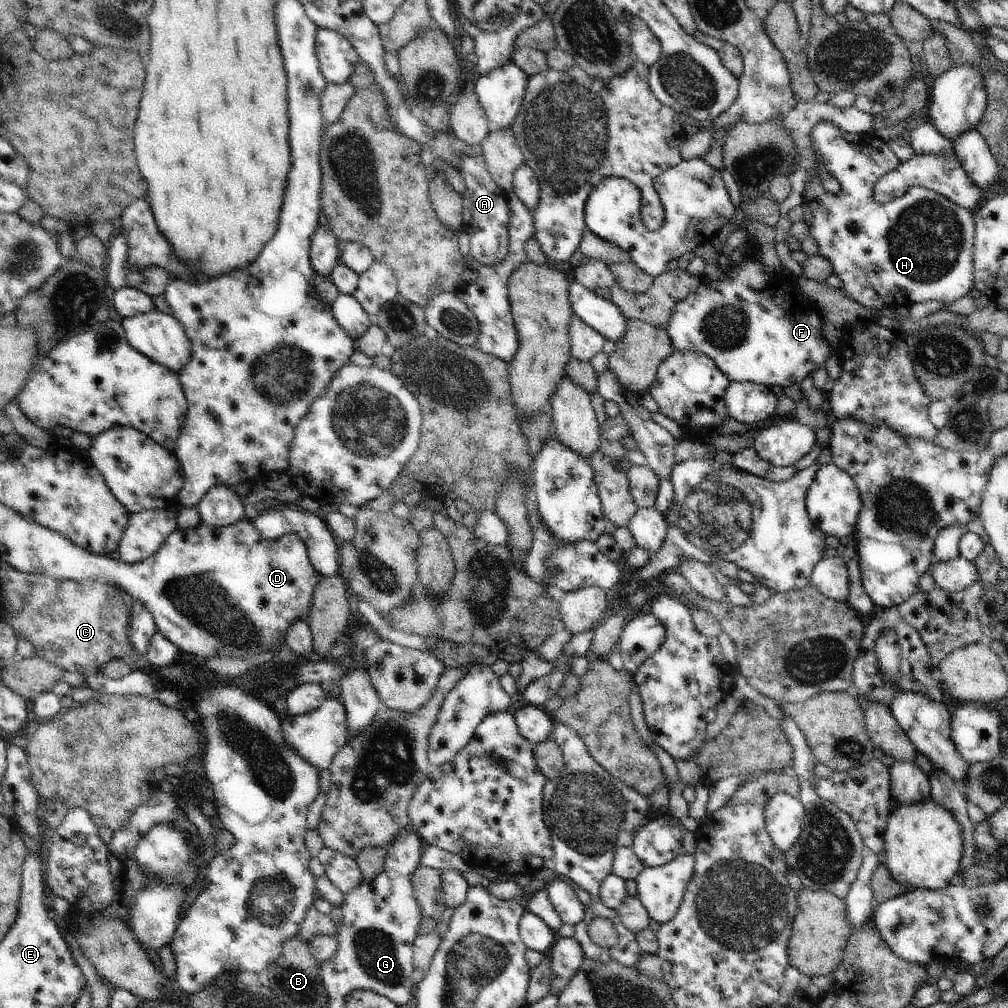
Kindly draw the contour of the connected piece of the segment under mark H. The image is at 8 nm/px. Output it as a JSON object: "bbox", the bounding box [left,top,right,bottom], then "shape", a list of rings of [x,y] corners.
{"bbox":[804,121,975,312],"shape":[[[821,121],[811,131],[810,147],[817,162],[837,181],[839,190],[827,192],[818,177],[807,180],[804,201],[809,202],[813,213],[809,235],[818,242],[820,255],[832,262],[833,274],[844,283],[840,289],[844,298],[850,298],[860,306],[889,312],[930,301],[951,305],[969,296],[974,287],[972,242],[975,240],[975,215],[969,209],[923,187],[908,190],[904,197],[885,205],[875,202],[873,189],[876,182],[896,170],[901,161],[886,141],[877,138],[874,130],[861,134],[848,133],[832,122]]]}

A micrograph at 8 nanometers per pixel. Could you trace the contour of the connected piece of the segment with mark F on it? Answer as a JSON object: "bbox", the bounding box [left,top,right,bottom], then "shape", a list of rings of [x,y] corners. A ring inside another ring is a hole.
{"bbox":[665,254,831,388],"shape":[[[727,254],[718,259],[718,266],[725,270],[725,278],[717,282],[703,279],[695,292],[676,304],[665,328],[674,350],[703,352],[730,381],[758,383],[770,388],[800,386],[802,380],[820,370],[831,354],[831,346],[822,334],[823,313],[814,304],[803,305],[781,271],[767,274],[758,258],[746,257],[738,265],[728,262]]]}

